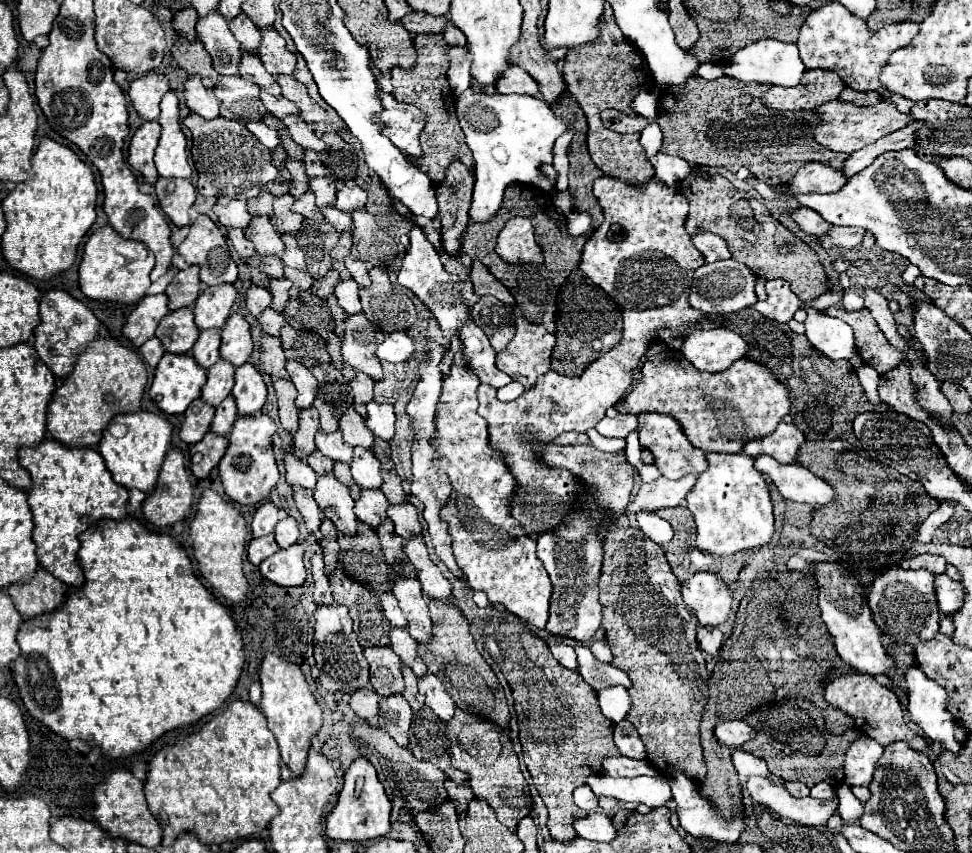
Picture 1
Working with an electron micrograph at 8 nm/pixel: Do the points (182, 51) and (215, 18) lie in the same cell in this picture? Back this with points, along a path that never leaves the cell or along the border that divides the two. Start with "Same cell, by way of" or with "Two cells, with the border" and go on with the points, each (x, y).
Two cells, with the border (198, 39), (201, 40), (202, 45), (204, 45), (205, 47), (205, 50), (209, 52), (209, 56), (212, 58), (213, 68), (220, 74), (220, 76)

